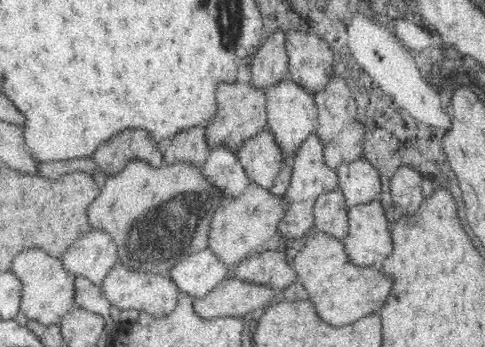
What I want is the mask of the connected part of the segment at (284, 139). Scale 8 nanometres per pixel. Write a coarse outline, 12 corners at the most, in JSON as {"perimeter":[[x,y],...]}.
{"perimeter":[[292,79],[266,89],[267,129],[290,158],[315,132],[314,94]]}

